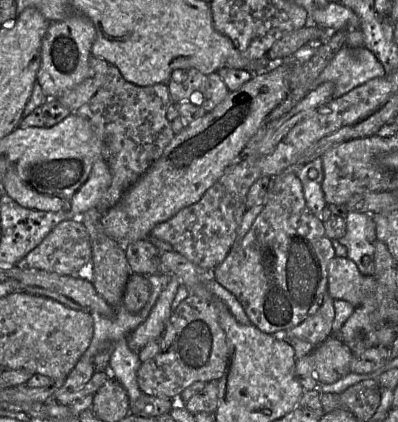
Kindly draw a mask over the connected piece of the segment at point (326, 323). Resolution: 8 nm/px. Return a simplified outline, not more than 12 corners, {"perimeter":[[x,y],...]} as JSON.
{"perimeter":[[325,293],[319,309],[279,336],[317,346],[332,332],[334,299]]}

